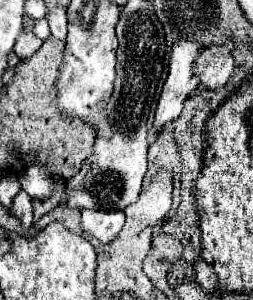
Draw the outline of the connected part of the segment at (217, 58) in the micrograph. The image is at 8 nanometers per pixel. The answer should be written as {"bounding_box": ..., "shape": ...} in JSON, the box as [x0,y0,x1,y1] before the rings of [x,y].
{"bounding_box":[195,46,235,90],"shape":[[[221,46],[205,48],[195,64],[195,72],[201,84],[209,90],[225,86],[227,80],[233,76],[233,70],[235,70],[235,60]]]}

